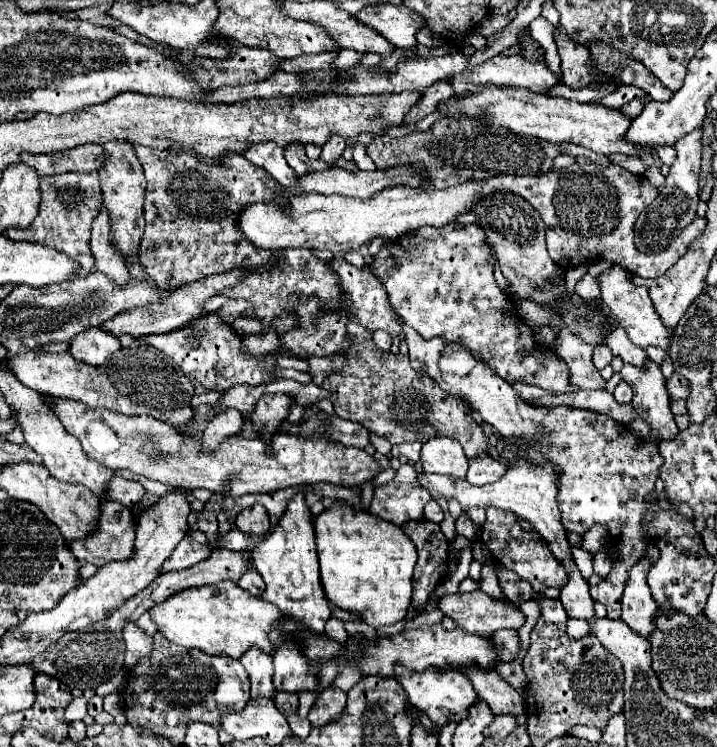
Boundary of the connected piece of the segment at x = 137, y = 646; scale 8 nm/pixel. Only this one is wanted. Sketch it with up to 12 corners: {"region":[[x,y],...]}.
{"region":[[133,622],[123,628],[125,666],[149,656],[153,638]]}

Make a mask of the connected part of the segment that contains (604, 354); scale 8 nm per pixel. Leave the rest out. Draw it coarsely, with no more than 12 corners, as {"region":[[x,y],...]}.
{"region":[[595,346],[593,364],[603,370],[613,354],[607,346]]}

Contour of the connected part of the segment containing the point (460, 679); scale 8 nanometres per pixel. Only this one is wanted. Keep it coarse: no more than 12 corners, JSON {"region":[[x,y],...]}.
{"region":[[395,666],[409,702],[443,726],[477,694],[457,670]]}

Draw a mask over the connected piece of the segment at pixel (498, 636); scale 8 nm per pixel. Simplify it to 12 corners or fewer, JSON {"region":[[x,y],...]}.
{"region":[[497,630],[499,642],[499,660],[511,662],[519,652],[515,630]]}

